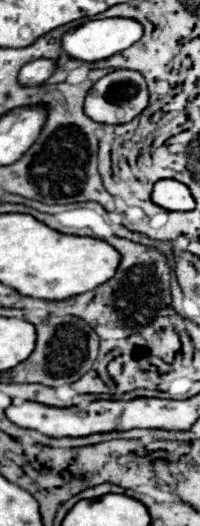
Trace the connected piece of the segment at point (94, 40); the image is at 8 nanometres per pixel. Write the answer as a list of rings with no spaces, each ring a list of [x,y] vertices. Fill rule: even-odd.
[[[92,19],[62,35],[62,51],[70,59],[96,63],[128,49],[142,33],[134,19]]]

